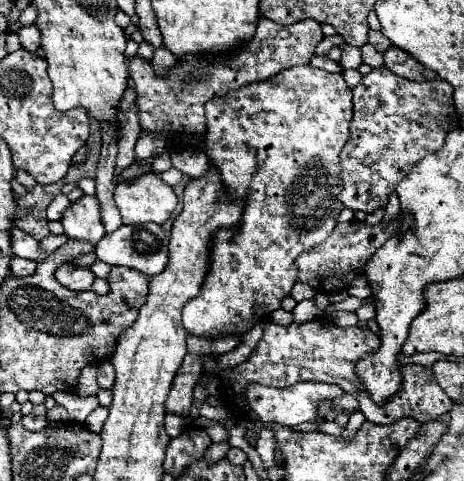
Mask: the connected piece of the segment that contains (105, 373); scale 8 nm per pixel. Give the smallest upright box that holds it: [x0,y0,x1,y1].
[97,363,115,389]

